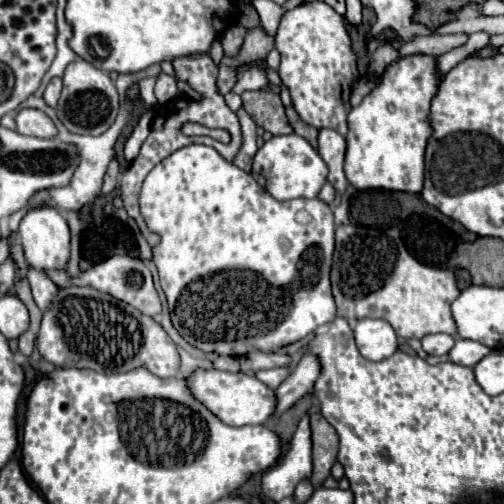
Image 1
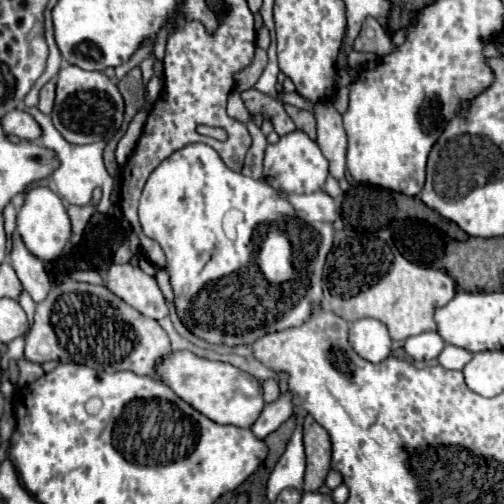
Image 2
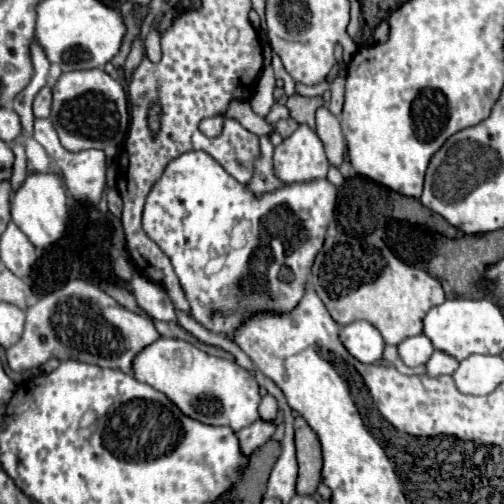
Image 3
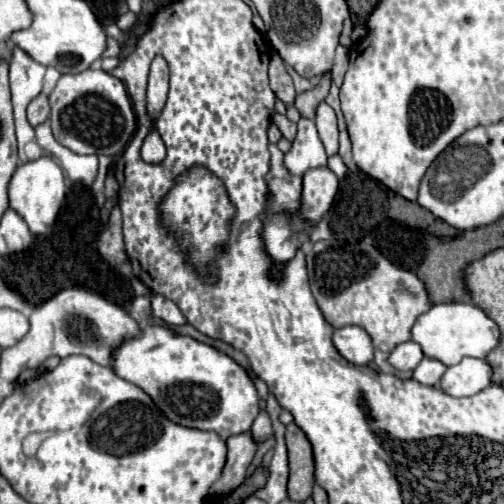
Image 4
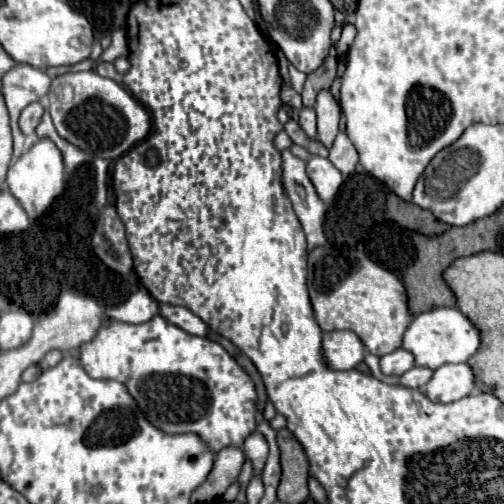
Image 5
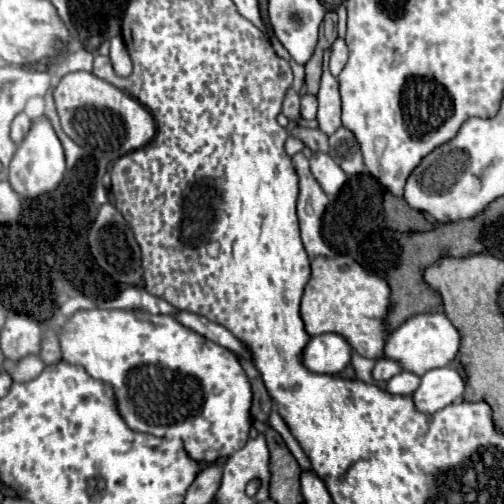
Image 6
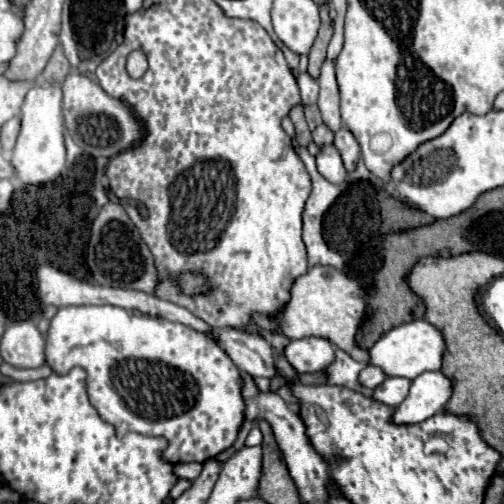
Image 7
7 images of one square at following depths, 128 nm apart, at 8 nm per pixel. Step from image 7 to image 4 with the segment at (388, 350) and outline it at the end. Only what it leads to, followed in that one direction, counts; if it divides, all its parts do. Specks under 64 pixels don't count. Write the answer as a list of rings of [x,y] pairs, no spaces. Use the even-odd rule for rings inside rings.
[[[450,302],[450,304],[434,304],[428,312],[424,312],[414,328],[412,340],[418,342],[428,358],[436,358],[446,366],[458,364],[464,356],[486,358],[490,350],[500,344],[500,328],[498,324],[476,304]]]

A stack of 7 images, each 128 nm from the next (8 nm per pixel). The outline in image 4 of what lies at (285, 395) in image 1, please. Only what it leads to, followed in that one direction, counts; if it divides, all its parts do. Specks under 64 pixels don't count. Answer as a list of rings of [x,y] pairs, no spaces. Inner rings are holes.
[[[250,430],[242,432],[240,436],[230,436],[228,438],[228,460],[226,460],[222,478],[216,484],[212,484],[210,494],[220,496],[220,494],[230,494],[232,490],[236,490],[244,482],[246,470],[258,448],[260,448],[260,442],[252,438]]]

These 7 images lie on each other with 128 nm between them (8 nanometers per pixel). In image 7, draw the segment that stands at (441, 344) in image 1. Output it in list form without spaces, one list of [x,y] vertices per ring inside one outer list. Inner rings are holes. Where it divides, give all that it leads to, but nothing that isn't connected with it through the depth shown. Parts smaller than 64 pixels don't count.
[[[368,364],[362,372],[360,372],[360,384],[366,388],[376,388],[378,384],[382,384],[386,380],[386,374],[382,368],[376,368],[372,364]]]

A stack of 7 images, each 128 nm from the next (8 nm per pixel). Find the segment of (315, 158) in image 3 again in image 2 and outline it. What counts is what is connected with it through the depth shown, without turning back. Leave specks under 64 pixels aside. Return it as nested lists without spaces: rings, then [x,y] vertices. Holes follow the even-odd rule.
[[[294,130],[282,136],[276,144],[268,144],[264,156],[264,180],[272,188],[280,188],[286,194],[312,194],[322,190],[328,176],[328,160],[320,152],[318,144],[310,140],[304,132]]]

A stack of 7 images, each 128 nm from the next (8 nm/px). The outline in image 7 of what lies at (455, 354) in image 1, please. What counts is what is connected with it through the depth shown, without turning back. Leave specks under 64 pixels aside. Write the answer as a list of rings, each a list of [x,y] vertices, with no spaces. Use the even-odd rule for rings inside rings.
[[[386,378],[384,384],[380,384],[376,390],[374,390],[374,398],[382,404],[388,404],[388,406],[396,406],[400,404],[408,392],[410,392],[410,380],[404,380],[404,378]]]

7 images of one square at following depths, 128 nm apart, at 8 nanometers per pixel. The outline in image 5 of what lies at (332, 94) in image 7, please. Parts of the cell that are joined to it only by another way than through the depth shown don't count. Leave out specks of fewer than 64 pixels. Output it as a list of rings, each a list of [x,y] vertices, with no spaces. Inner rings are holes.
[[[322,90],[316,100],[316,116],[318,116],[318,140],[330,148],[339,132],[340,108],[328,90]]]

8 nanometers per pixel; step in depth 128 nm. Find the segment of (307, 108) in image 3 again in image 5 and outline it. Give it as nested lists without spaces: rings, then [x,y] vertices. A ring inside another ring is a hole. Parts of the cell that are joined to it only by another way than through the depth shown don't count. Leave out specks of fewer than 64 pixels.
[[[326,58],[324,66],[320,66],[316,72],[308,74],[306,78],[306,84],[304,84],[304,90],[302,90],[302,104],[312,108],[316,104],[316,96],[320,90],[328,90],[334,82],[334,76],[336,76],[336,58]]]

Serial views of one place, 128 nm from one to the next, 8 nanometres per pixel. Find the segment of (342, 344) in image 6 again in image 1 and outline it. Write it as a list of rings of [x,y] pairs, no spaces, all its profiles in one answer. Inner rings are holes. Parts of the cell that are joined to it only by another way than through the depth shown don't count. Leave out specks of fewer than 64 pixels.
[[[364,318],[354,328],[358,350],[368,360],[384,360],[398,350],[394,328],[386,320]]]

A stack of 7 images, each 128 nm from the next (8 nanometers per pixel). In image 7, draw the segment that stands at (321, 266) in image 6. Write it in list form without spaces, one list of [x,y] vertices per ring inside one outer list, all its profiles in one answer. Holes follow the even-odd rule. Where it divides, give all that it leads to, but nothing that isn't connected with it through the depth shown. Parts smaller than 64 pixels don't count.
[[[312,266],[310,272],[300,276],[292,286],[292,298],[288,306],[276,316],[268,318],[264,314],[254,314],[252,320],[264,328],[264,330],[278,330],[280,334],[288,336],[290,340],[296,338],[308,338],[308,336],[320,336],[330,340],[334,346],[348,352],[358,362],[368,362],[368,350],[362,350],[356,344],[356,332],[366,316],[366,296],[370,286],[364,286],[362,282],[350,278],[338,268],[328,266]]]

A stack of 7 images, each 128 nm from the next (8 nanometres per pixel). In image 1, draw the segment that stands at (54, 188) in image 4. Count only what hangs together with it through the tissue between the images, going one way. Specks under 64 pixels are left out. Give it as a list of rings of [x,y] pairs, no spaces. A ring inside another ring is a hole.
[[[42,206],[42,208],[30,210],[20,222],[18,236],[24,248],[24,256],[32,268],[36,270],[66,268],[70,260],[70,230],[68,230],[66,220],[54,206]]]

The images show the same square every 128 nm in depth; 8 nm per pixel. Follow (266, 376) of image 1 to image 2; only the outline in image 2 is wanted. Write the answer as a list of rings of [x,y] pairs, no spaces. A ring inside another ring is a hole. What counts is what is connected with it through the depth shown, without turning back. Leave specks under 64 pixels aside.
[[[274,378],[272,380],[264,380],[262,386],[264,386],[264,400],[266,402],[274,402],[280,396],[280,388],[278,388],[278,382]]]

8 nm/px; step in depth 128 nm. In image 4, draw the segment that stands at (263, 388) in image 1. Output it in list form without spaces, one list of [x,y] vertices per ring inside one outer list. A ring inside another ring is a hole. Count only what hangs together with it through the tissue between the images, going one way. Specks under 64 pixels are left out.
[[[146,326],[138,338],[124,340],[114,352],[112,368],[120,378],[150,394],[168,420],[190,428],[214,430],[224,440],[250,430],[260,412],[258,392],[240,364],[208,344],[178,336],[162,326]]]

